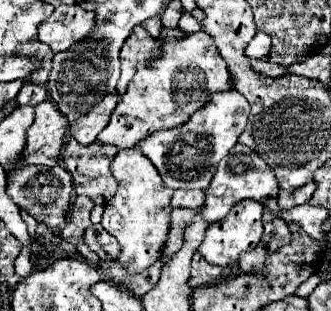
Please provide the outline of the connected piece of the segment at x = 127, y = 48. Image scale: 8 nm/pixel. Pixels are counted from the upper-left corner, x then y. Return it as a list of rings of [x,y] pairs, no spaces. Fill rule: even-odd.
[[[137,25],[121,49],[121,77],[117,83],[117,95],[123,97],[123,91],[127,89],[127,83],[131,81],[139,65],[153,63],[161,57],[161,53],[161,43]]]

